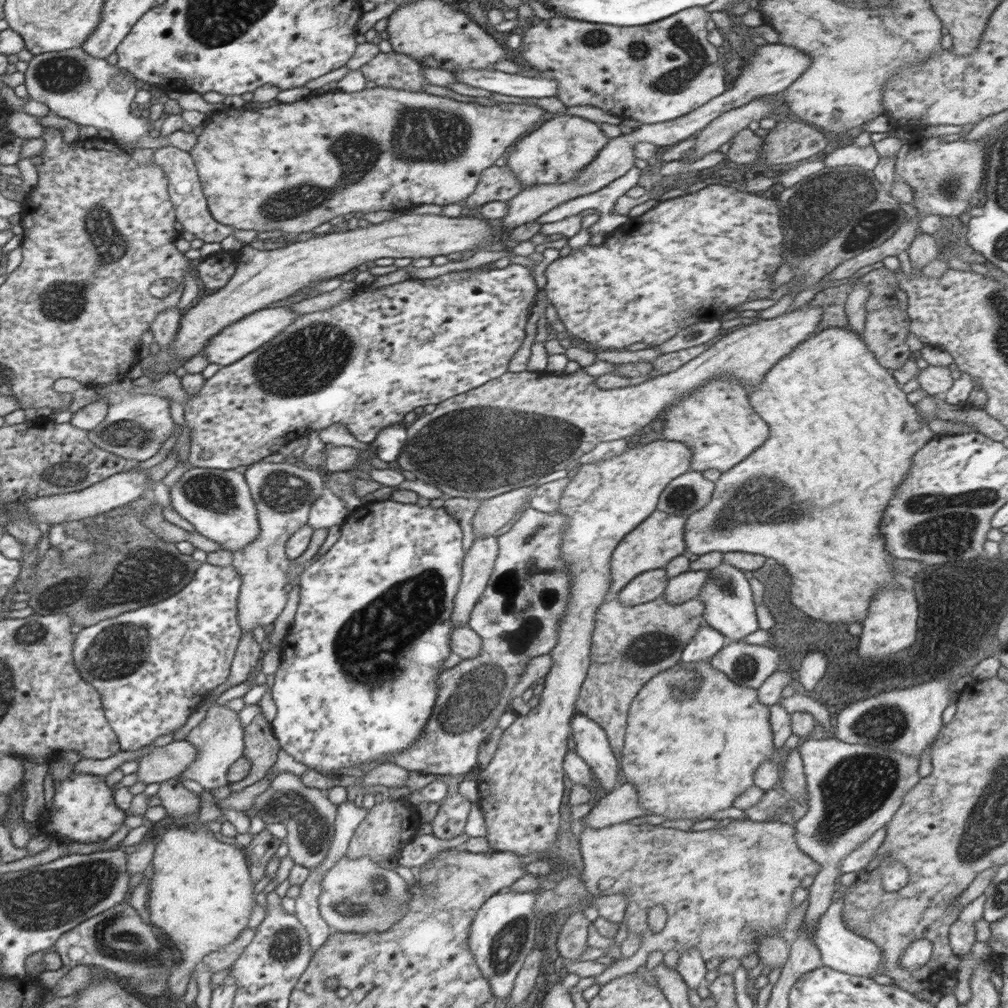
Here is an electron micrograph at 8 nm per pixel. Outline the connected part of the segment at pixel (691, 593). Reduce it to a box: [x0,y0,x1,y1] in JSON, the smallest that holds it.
[662,569,709,605]

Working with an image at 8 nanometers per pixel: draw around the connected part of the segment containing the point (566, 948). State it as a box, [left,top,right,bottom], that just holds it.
[556,911,588,961]

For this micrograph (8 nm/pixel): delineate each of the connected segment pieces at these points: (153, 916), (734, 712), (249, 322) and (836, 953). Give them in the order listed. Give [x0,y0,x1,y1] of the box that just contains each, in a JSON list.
[[149,824,254,1001],[619,660,777,820],[201,307,300,367],[813,898,883,979]]

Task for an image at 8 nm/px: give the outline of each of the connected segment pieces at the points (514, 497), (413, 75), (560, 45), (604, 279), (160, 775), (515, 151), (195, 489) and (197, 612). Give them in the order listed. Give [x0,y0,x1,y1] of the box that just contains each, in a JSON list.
[[472,485,536,538],[359,52,428,92],[521,6,726,124],[544,181,784,350],[138,736,197,784],[505,115,609,191],[171,467,260,553],[72,563,243,750]]

